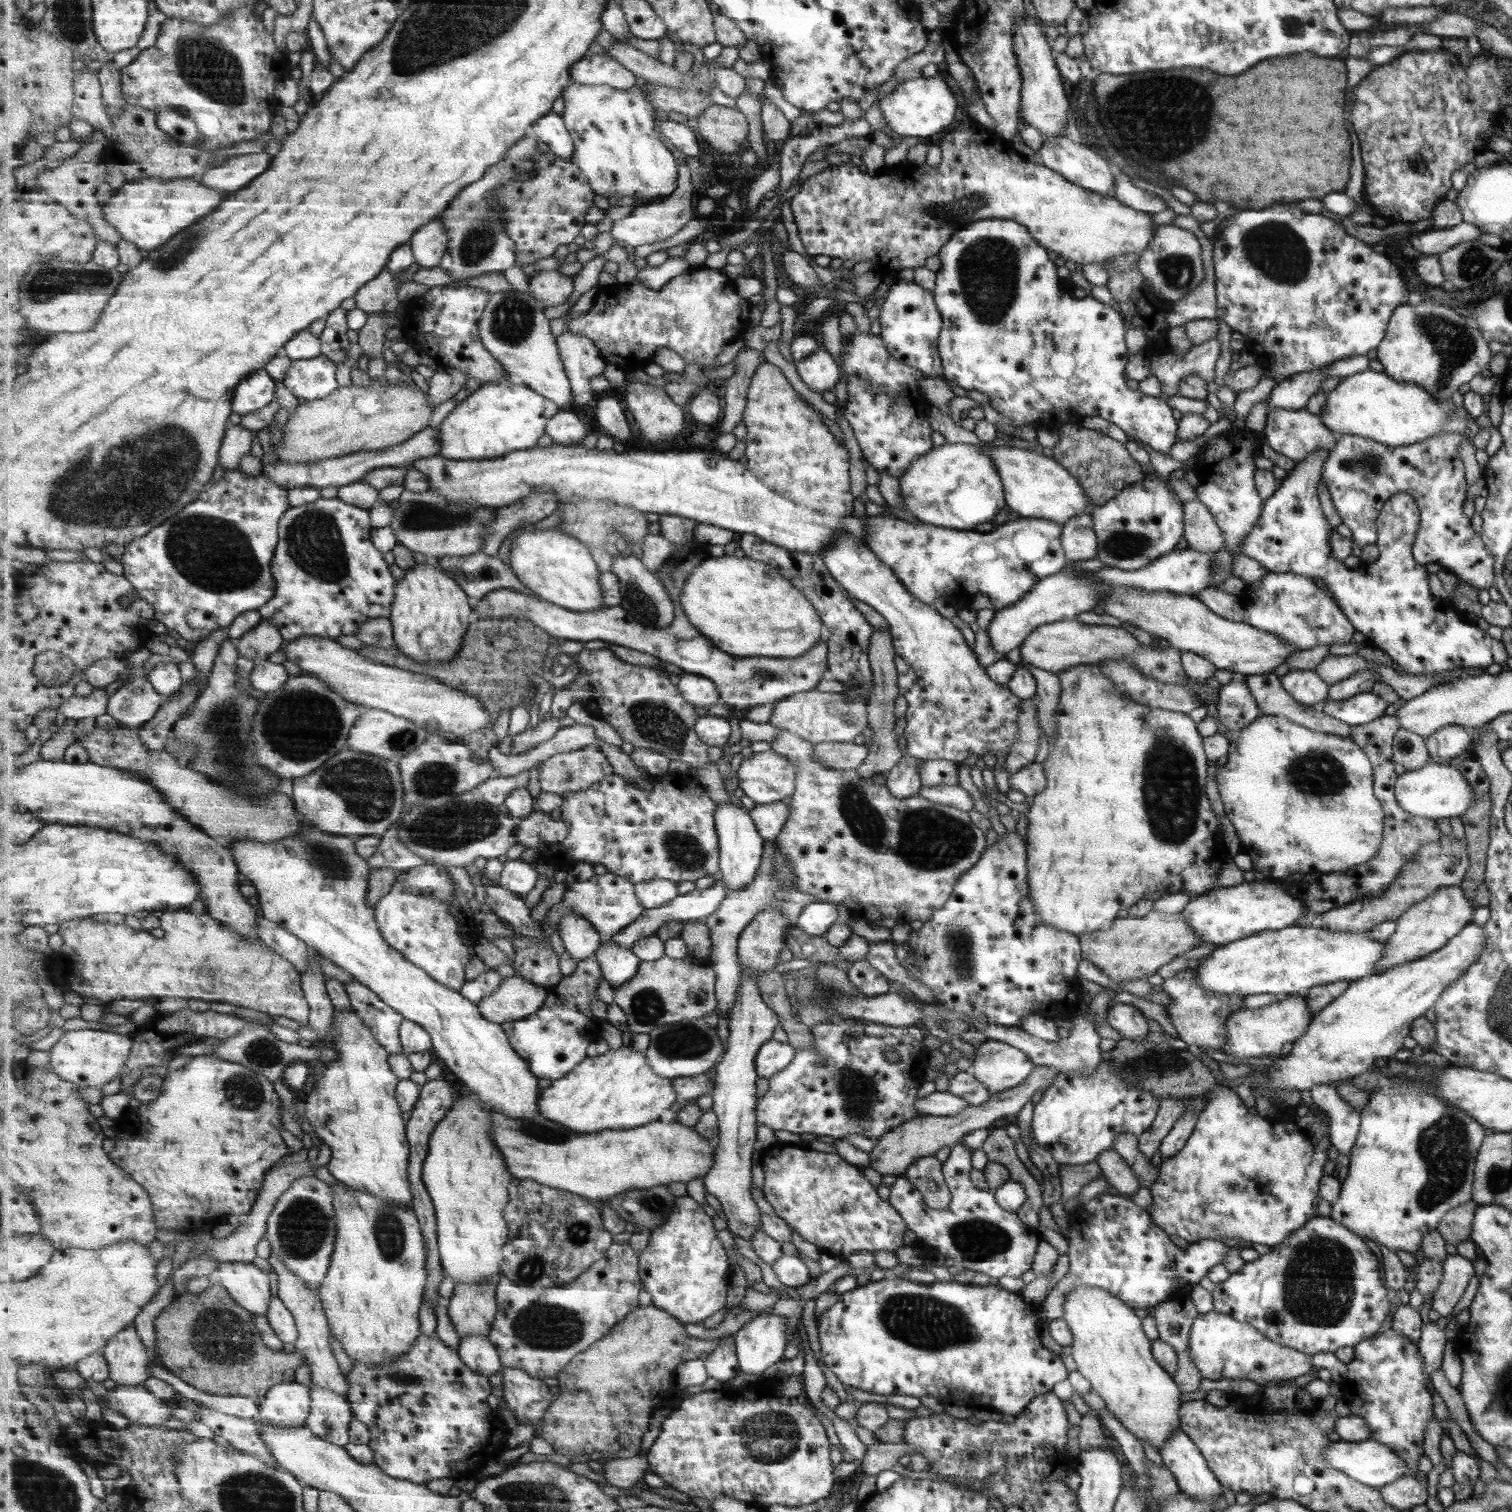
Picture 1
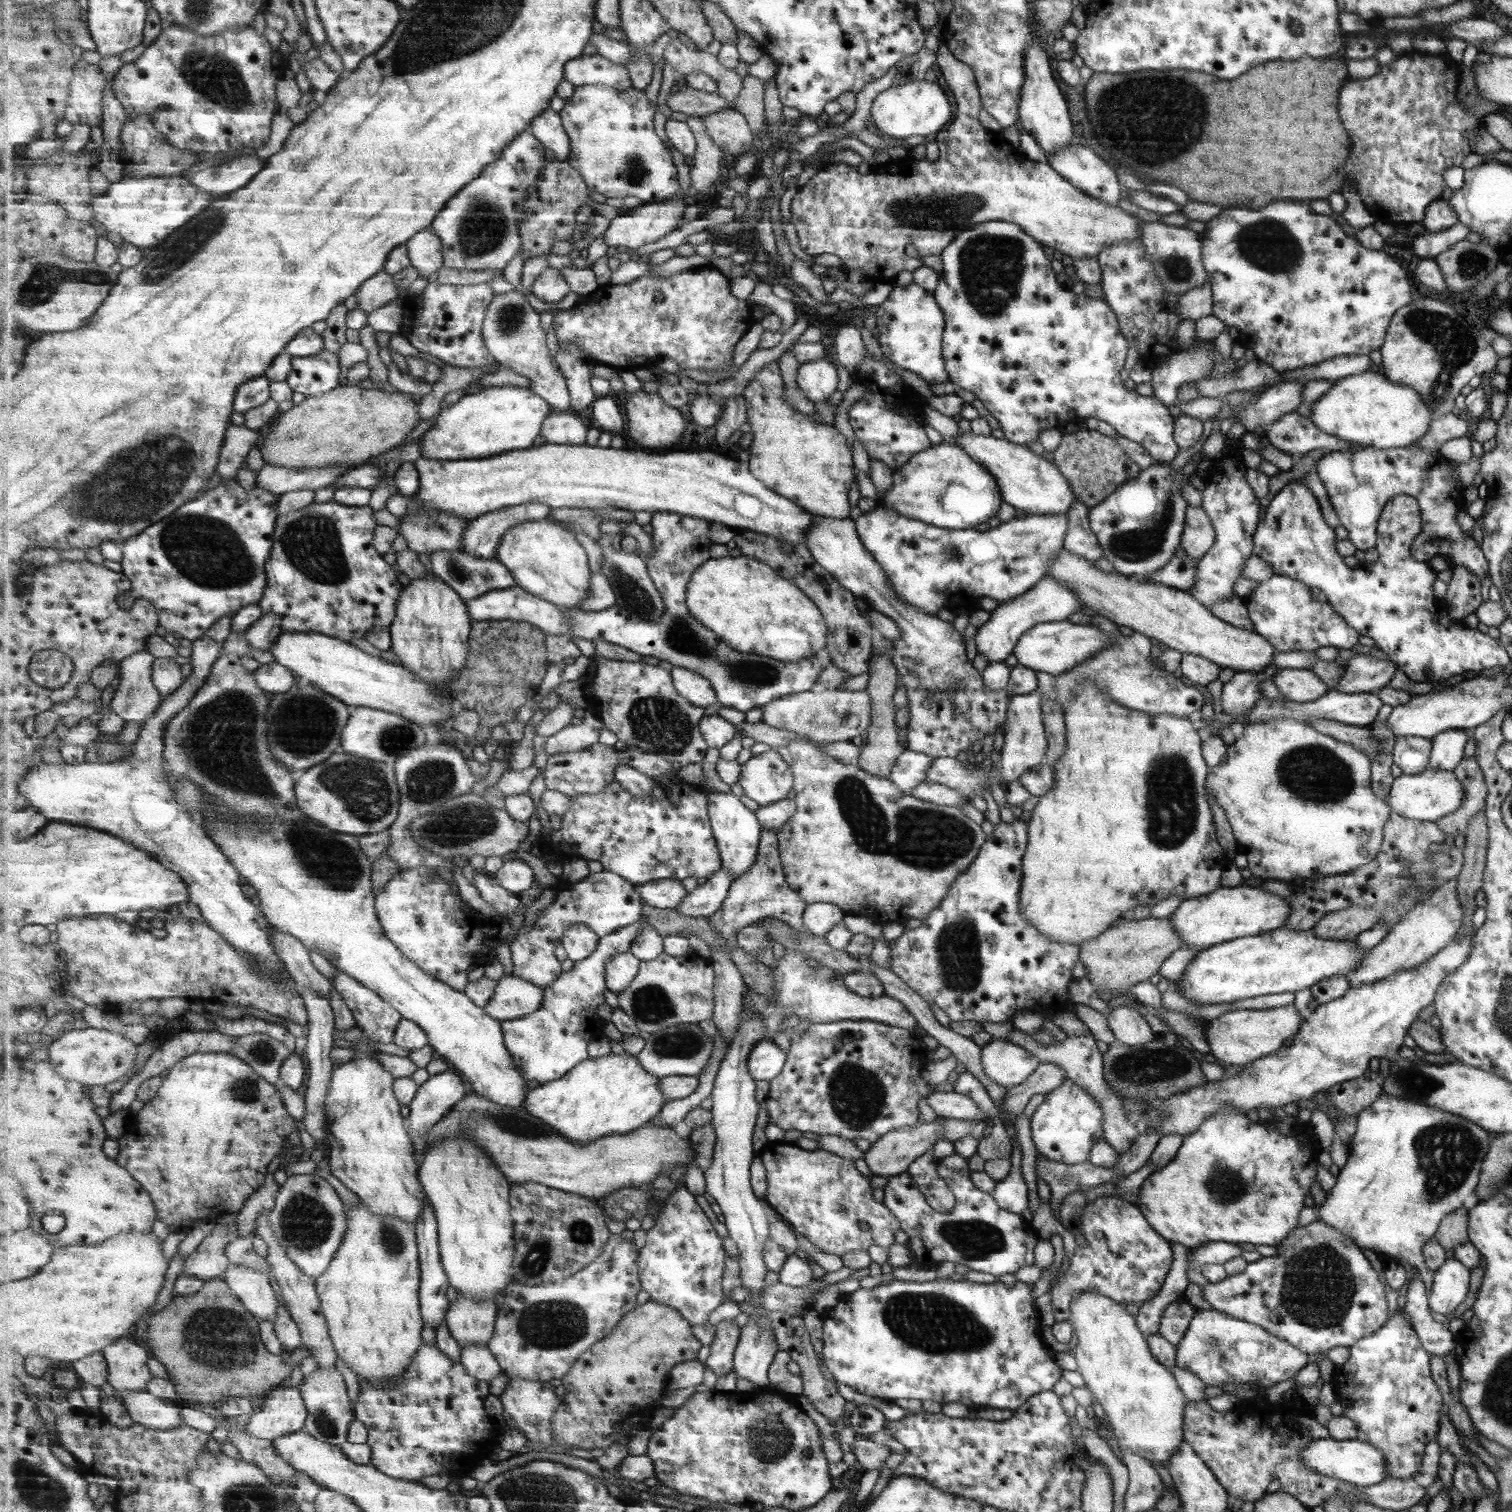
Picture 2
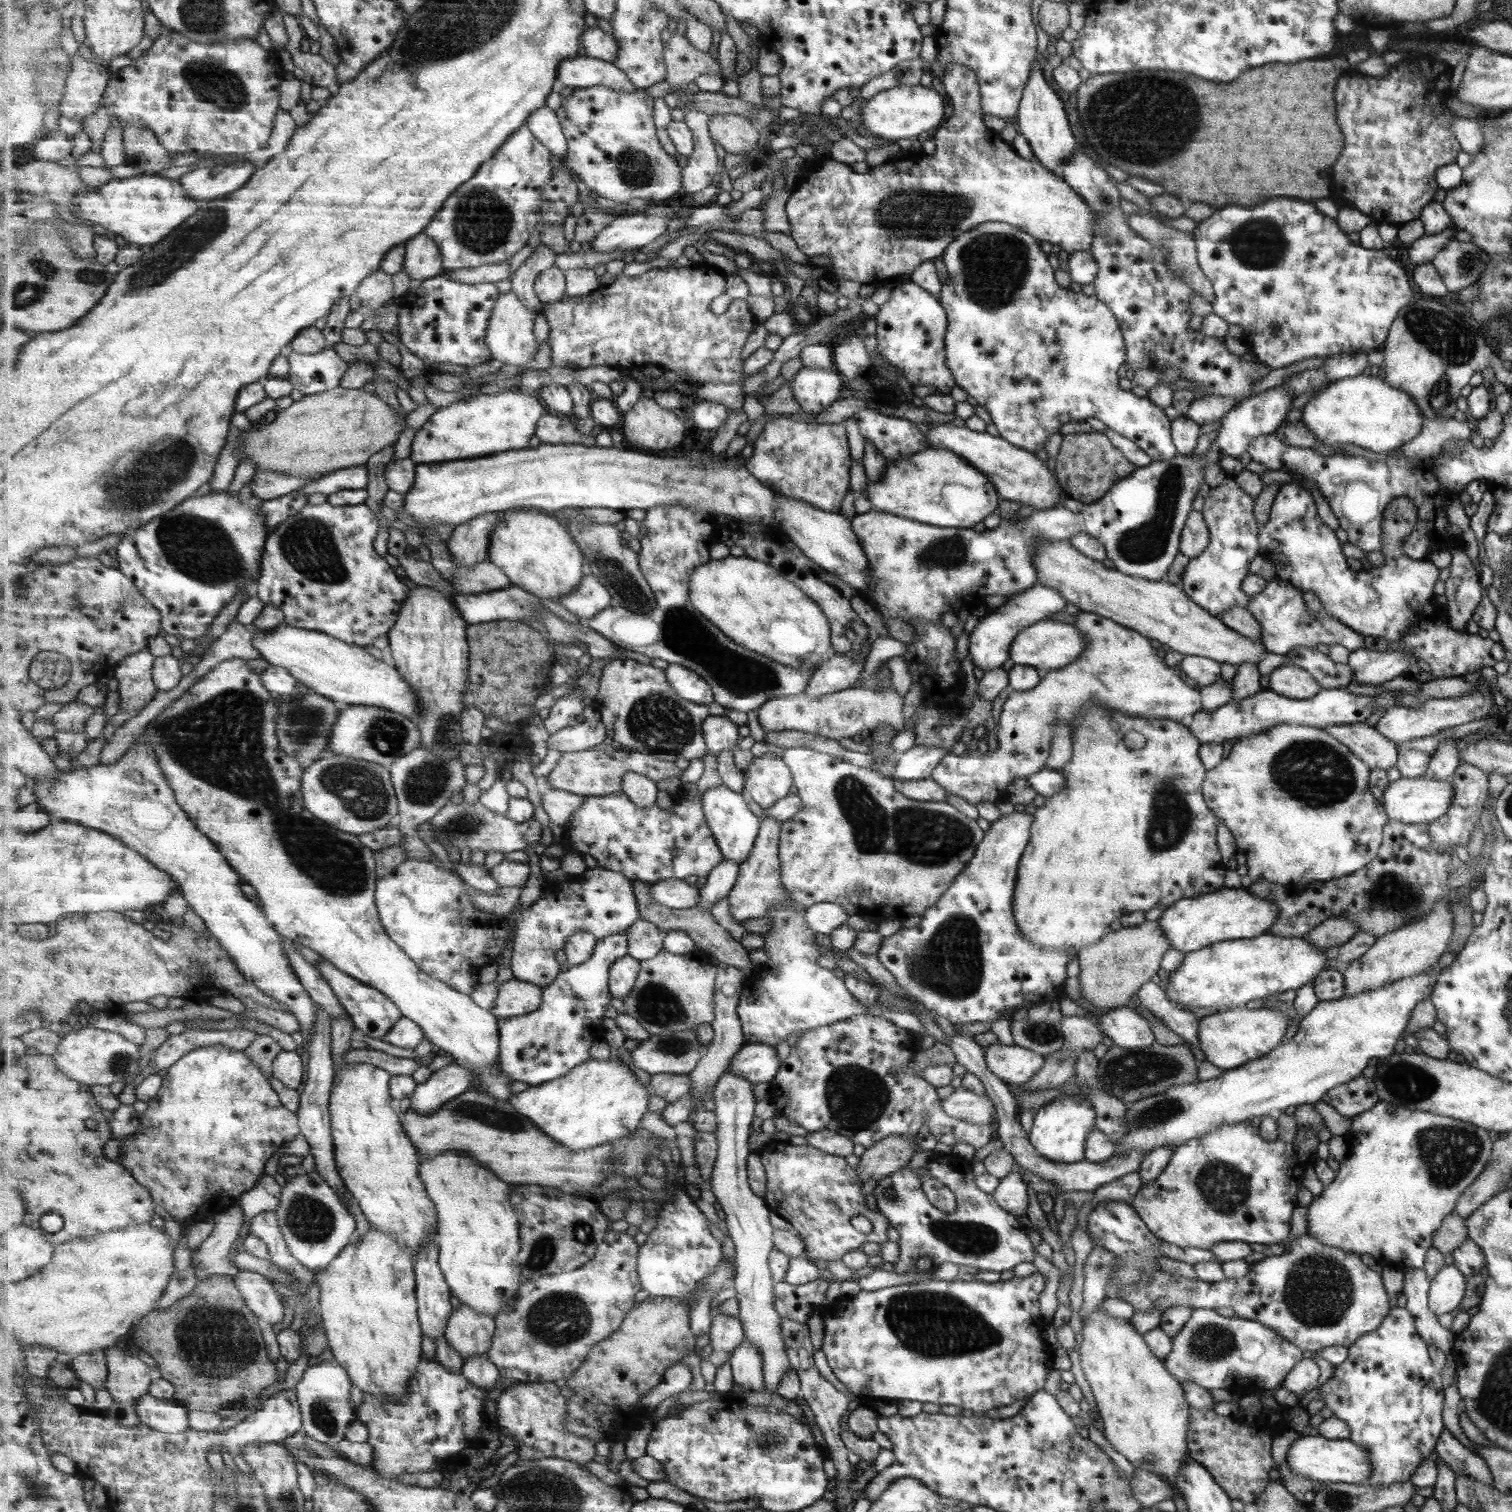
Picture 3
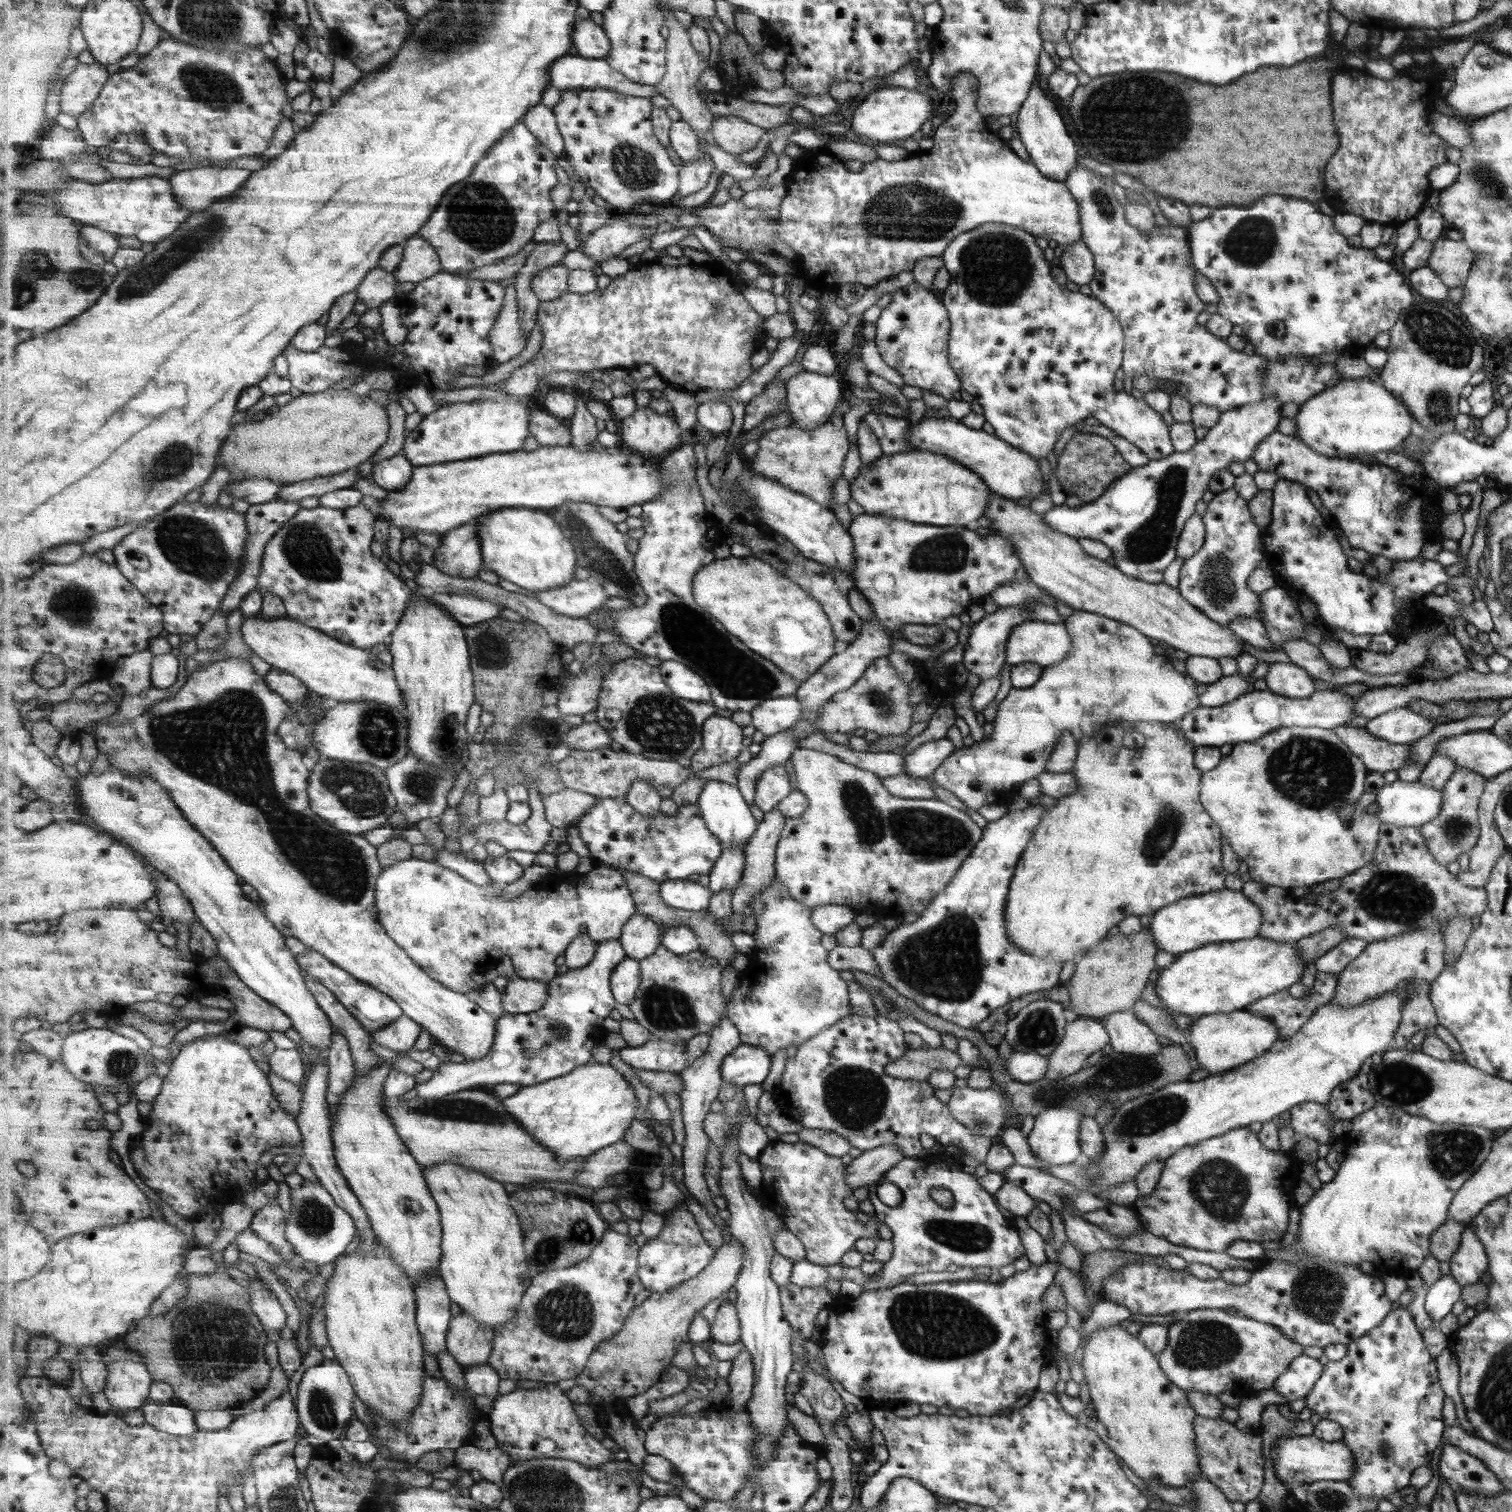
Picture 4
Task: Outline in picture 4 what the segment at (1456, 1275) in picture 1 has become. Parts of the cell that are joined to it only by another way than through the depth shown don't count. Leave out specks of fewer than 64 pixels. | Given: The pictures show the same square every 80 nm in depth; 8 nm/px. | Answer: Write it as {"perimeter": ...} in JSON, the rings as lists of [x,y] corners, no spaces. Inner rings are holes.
{"perimeter":[[[1451,1274],[1439,1276],[1439,1279],[1425,1290],[1425,1313],[1432,1324],[1437,1326],[1445,1315],[1451,1312],[1453,1304],[1460,1297],[1460,1290]]]}

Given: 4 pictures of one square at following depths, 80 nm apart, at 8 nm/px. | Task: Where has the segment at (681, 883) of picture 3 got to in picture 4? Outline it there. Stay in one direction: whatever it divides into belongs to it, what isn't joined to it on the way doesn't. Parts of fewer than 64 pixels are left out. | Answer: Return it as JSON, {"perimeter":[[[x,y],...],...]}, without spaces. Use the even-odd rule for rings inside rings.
{"perimeter":[[[705,880],[667,881],[662,882],[661,898],[667,906],[699,913],[709,908],[714,896],[711,891]]]}

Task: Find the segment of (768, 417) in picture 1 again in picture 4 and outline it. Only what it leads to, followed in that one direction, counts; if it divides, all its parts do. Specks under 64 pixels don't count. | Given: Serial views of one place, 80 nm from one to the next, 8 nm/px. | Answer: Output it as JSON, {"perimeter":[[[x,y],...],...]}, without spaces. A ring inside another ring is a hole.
{"perimeter":[[[831,414],[828,421],[817,429],[805,430],[801,427],[791,426],[776,428],[765,432],[758,440],[759,449],[747,463],[749,468],[759,474],[782,482],[785,486],[791,487],[794,491],[806,494],[816,503],[827,508],[830,505],[830,488],[837,477],[840,477],[841,463],[843,455],[847,452],[848,435],[844,427],[842,416]]]}

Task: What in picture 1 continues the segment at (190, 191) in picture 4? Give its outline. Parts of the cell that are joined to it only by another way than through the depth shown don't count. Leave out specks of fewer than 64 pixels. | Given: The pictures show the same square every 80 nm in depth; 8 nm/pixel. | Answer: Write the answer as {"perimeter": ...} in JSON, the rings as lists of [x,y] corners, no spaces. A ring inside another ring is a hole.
{"perimeter":[[[273,153],[241,155],[230,157],[223,165],[211,167],[200,178],[200,182],[213,190],[235,192],[247,188],[260,174],[271,166]]]}

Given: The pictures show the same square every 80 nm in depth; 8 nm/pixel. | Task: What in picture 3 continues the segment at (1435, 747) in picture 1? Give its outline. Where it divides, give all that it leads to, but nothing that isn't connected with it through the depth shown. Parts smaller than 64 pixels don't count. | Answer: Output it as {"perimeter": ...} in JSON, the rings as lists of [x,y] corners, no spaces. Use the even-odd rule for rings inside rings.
{"perimeter":[[[1446,738],[1437,745],[1431,756],[1431,761],[1429,761],[1428,768],[1425,770],[1425,779],[1447,781],[1452,777],[1460,763],[1456,751],[1456,742],[1458,740],[1459,738]]]}

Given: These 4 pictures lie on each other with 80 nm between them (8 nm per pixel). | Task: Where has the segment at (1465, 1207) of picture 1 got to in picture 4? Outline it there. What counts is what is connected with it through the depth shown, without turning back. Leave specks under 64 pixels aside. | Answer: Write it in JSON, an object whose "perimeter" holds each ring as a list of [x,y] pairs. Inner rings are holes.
{"perimeter":[[[1447,1217],[1446,1221],[1434,1230],[1430,1238],[1429,1254],[1431,1257],[1439,1262],[1449,1262],[1457,1251],[1459,1242],[1461,1242],[1460,1234],[1465,1226],[1466,1224],[1459,1224]]]}

